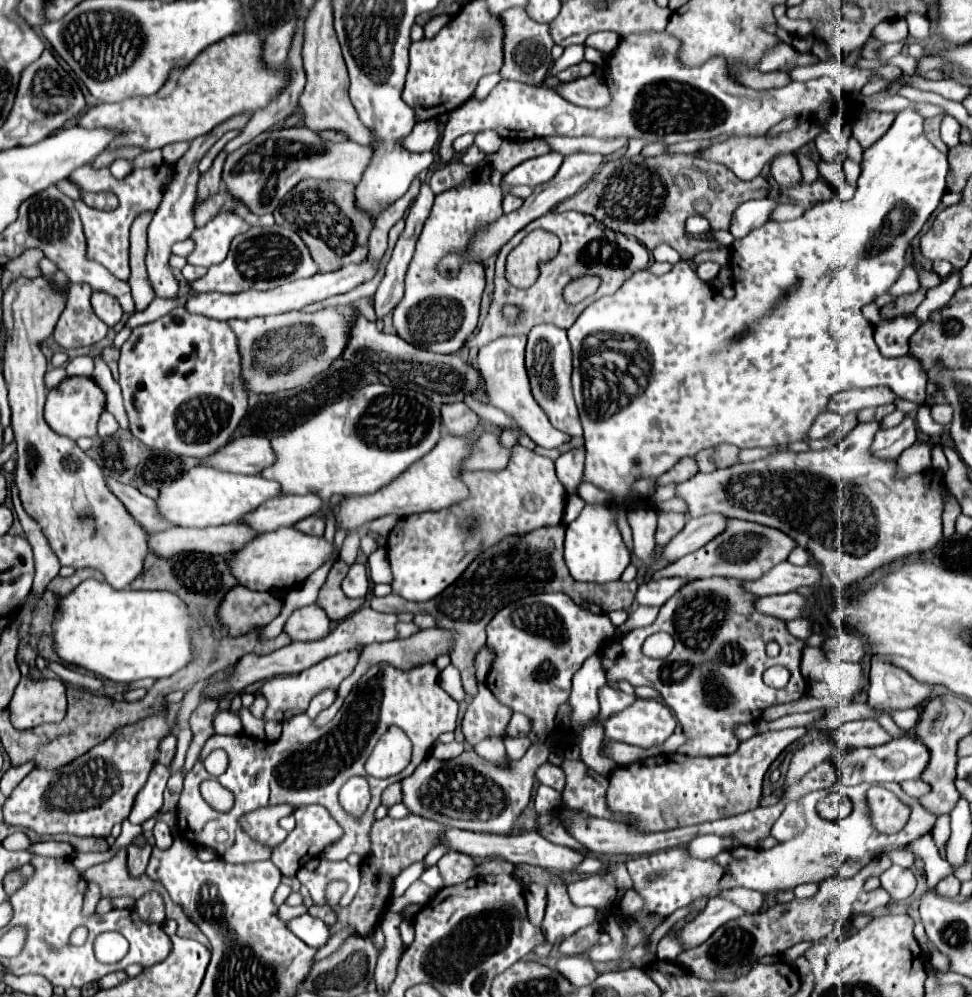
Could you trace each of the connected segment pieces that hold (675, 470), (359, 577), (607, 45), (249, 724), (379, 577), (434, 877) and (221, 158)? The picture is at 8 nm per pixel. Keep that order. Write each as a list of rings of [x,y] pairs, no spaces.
[[[684,457],[684,459],[680,459],[680,463],[676,463],[670,471],[666,471],[664,475],[660,475],[656,487],[668,485],[668,483],[682,483],[682,481],[690,479],[694,473],[698,473],[696,461],[690,459],[690,457]]]
[[[354,563],[342,581],[342,591],[348,597],[366,597],[368,593],[368,577],[366,577],[366,567],[360,563]]]
[[[606,31],[606,33],[592,33],[586,39],[586,45],[594,47],[594,49],[600,49],[600,53],[608,55],[608,53],[614,51],[614,47],[618,45],[618,41],[620,41],[620,35],[612,33],[612,31]]]
[[[240,709],[238,713],[242,725],[244,725],[244,731],[254,737],[254,739],[264,739],[264,723],[262,719],[256,719],[248,709]]]
[[[380,547],[378,551],[374,551],[368,557],[368,565],[370,565],[370,579],[374,583],[392,583],[392,573],[390,573],[390,563],[386,557],[386,549]]]
[[[428,867],[428,869],[422,873],[420,881],[422,881],[422,883],[426,883],[428,887],[432,887],[434,891],[440,891],[440,889],[444,887],[442,877],[440,877],[440,873],[438,873],[438,867]]]
[[[220,151],[210,167],[208,173],[204,173],[198,181],[198,201],[216,193],[220,189],[220,181],[222,181],[222,165],[226,161],[226,151]]]

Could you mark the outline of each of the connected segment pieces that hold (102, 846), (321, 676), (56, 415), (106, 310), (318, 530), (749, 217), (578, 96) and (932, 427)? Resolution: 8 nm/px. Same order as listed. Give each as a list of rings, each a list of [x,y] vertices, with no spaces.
[[[74,837],[70,839],[70,843],[74,845],[76,851],[106,851],[108,849],[106,841],[98,837]]]
[[[346,651],[346,653],[338,653],[338,655],[332,655],[320,663],[316,663],[314,667],[298,673],[298,675],[280,675],[280,677],[272,677],[270,681],[264,681],[262,687],[254,693],[254,695],[260,695],[266,699],[268,707],[264,711],[264,723],[268,721],[278,721],[278,723],[284,723],[288,719],[292,719],[294,715],[300,715],[300,713],[306,713],[306,707],[310,703],[310,699],[320,693],[322,689],[338,689],[340,683],[348,677],[358,663],[358,653],[356,651]]]
[[[66,377],[58,387],[48,391],[44,419],[52,431],[70,437],[72,441],[80,437],[96,437],[96,423],[104,411],[106,395],[90,377]]]
[[[94,291],[92,293],[92,307],[94,307],[94,313],[108,325],[108,327],[114,327],[120,319],[122,319],[122,309],[118,305],[118,301],[106,293],[98,293]]]
[[[312,515],[308,519],[302,519],[300,523],[294,525],[298,531],[302,533],[310,533],[310,535],[324,535],[324,517],[322,515]]]
[[[764,197],[764,199],[758,199],[758,201],[746,201],[746,203],[742,203],[734,211],[730,233],[736,239],[748,235],[752,229],[764,225],[770,219],[770,215],[776,209],[776,205],[778,205],[778,201],[772,199],[772,197]]]
[[[598,75],[560,83],[556,87],[556,93],[572,105],[590,107],[590,109],[598,109],[610,103],[610,95],[604,85],[604,79]]]
[[[920,405],[918,413],[916,413],[916,425],[928,435],[928,437],[944,437],[946,427],[936,423],[930,415],[930,407],[928,405]]]

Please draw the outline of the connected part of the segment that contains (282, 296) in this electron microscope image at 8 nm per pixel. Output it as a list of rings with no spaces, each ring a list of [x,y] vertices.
[[[366,259],[364,263],[358,265],[348,265],[342,267],[338,271],[330,271],[330,273],[316,273],[310,279],[300,279],[300,281],[292,281],[286,283],[284,287],[276,287],[272,291],[242,291],[236,295],[224,295],[224,293],[198,293],[196,297],[192,297],[188,301],[188,311],[192,313],[200,313],[200,315],[208,315],[212,319],[248,319],[248,317],[256,317],[256,315],[274,315],[274,313],[286,313],[286,311],[294,311],[294,309],[304,309],[306,305],[312,303],[320,303],[328,297],[334,295],[342,295],[352,291],[354,287],[370,281],[376,277],[376,273],[380,271],[380,259],[372,261]]]

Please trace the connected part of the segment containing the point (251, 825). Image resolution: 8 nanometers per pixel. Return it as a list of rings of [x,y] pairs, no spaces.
[[[276,805],[276,807],[264,807],[260,811],[252,811],[250,815],[244,815],[244,819],[240,819],[242,827],[258,841],[266,843],[266,845],[274,845],[274,843],[282,843],[282,839],[288,835],[284,829],[280,829],[278,821],[282,817],[288,817],[294,813],[296,807],[292,805]]]

